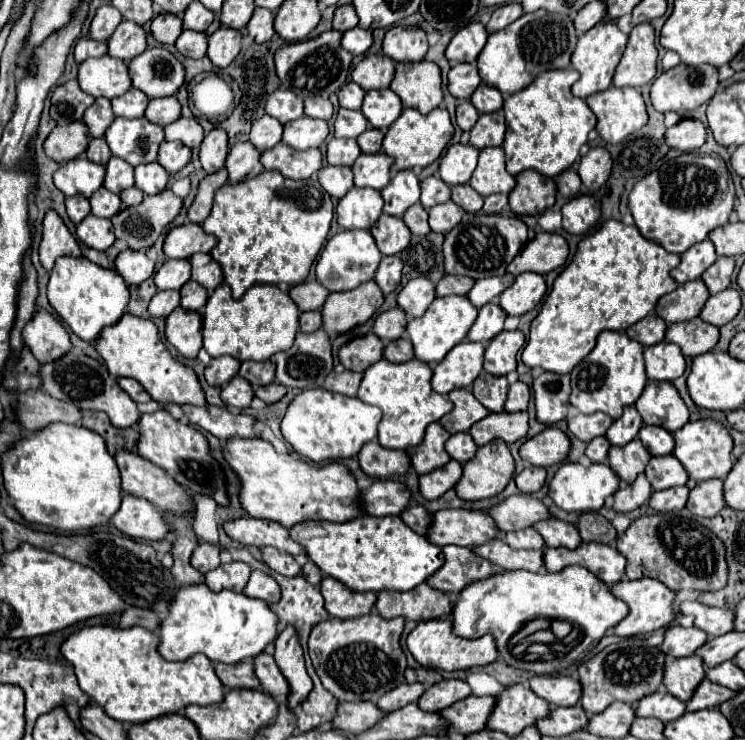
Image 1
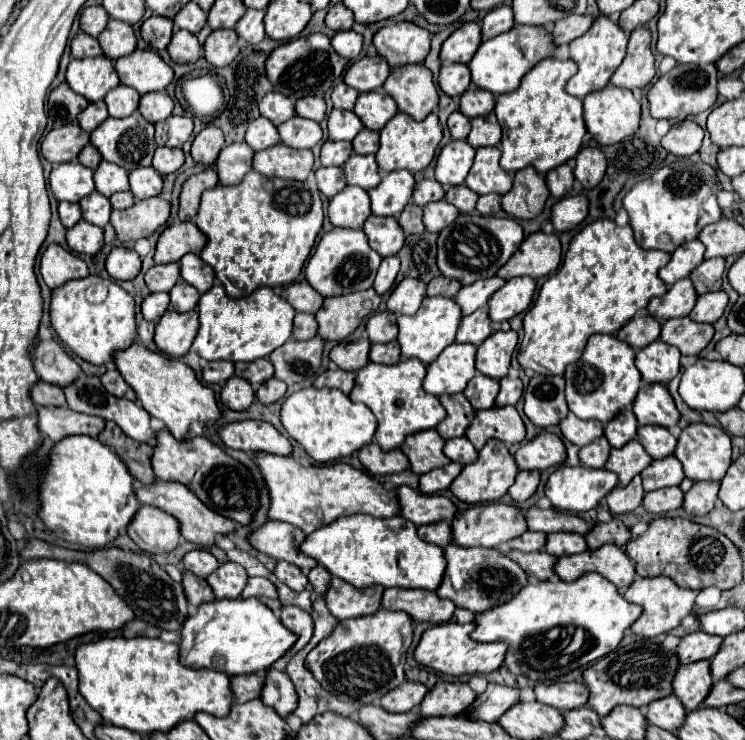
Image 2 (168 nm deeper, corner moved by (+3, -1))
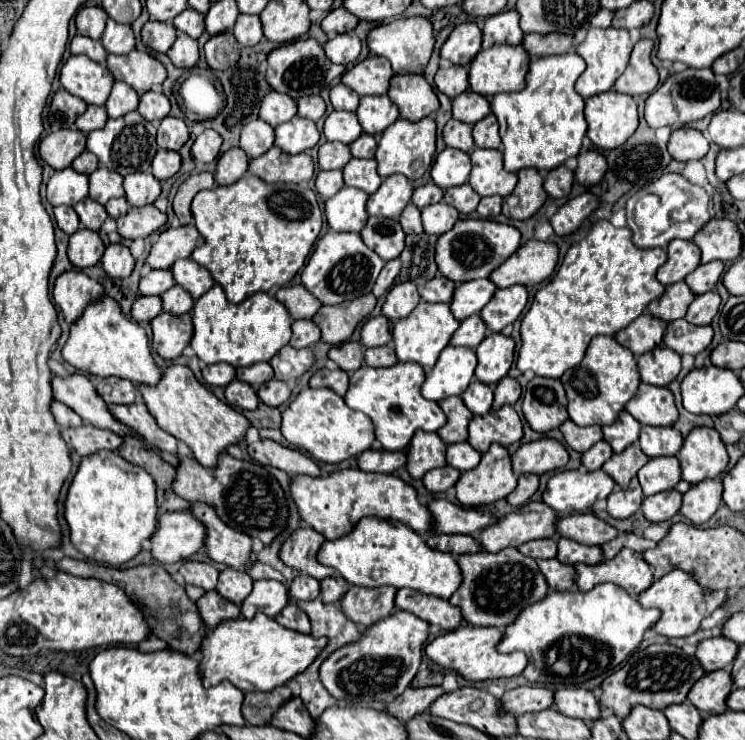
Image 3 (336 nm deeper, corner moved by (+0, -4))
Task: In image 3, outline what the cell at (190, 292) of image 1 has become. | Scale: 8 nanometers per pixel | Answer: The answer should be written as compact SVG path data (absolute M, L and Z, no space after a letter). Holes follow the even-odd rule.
M174 285L168 291L164 291L162 295L162 311L164 313L172 313L172 315L184 315L192 311L192 297L188 295L188 291L184 291L182 287Z

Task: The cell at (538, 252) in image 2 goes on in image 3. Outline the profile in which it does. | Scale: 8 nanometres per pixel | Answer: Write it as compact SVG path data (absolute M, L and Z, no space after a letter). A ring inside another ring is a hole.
M530 239L520 245L512 257L508 257L492 275L488 277L496 287L504 289L510 285L538 285L548 279L558 263L558 247L550 241Z

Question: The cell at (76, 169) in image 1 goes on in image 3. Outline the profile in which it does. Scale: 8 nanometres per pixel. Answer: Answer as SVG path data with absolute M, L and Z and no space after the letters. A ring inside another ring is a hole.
M72 167L56 171L48 179L46 199L52 207L56 207L56 205L76 205L86 195L88 195L88 175L82 175L82 173L74 171Z

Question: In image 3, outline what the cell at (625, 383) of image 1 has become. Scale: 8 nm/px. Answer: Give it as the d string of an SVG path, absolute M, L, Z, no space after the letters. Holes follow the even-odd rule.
M594 337L582 363L562 375L562 385L568 397L568 415L576 425L610 425L638 391L640 377L636 359L632 351L616 343L614 337Z

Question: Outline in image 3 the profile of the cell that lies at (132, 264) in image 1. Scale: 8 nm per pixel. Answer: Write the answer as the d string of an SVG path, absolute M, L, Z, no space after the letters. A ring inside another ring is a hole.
M110 243L104 249L104 255L102 255L100 261L102 261L106 275L112 277L112 279L130 277L132 269L134 269L134 257L132 257L130 249L122 243Z

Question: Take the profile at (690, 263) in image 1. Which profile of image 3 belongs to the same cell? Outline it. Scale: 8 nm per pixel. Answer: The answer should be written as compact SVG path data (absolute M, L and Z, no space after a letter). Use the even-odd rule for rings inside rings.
M674 239L668 243L668 261L658 269L658 281L662 285L670 285L682 281L688 273L692 273L700 265L700 249L692 241Z

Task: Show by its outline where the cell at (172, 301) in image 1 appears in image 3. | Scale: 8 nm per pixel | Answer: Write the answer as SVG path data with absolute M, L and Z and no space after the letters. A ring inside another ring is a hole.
M138 297L132 305L132 319L138 323L152 321L158 313L162 313L162 299L160 297Z

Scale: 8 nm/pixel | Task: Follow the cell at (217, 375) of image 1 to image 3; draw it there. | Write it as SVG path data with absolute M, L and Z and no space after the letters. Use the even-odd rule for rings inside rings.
M218 363L218 365L204 365L202 367L202 377L208 385L220 385L226 387L230 381L236 377L236 369L228 363Z

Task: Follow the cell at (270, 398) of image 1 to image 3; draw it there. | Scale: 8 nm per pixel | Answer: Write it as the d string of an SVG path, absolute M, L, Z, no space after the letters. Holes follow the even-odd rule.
M272 379L272 381L264 383L264 385L260 385L258 397L266 405L270 405L270 407L278 407L278 405L282 405L282 403L288 401L288 397L290 397L290 385L284 383L284 381Z

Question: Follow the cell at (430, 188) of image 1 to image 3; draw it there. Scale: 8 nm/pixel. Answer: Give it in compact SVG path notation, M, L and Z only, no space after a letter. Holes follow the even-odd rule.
M426 183L426 185L422 185L422 187L418 187L418 189L414 191L412 203L422 209L422 207L426 207L426 205L440 203L440 201L442 201L442 195L444 195L444 191L442 191L440 187L436 187L434 183Z

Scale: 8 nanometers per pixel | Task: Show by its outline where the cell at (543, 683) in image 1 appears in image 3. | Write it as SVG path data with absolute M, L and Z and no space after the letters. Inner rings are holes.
M568 687L556 691L556 709L568 717L578 717L586 723L600 719L600 703L592 691Z

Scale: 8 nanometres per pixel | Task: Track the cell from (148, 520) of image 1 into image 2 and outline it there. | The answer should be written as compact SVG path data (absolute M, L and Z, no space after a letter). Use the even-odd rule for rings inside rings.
M141 506L137 516L129 522L127 534L143 552L161 554L177 546L179 524L171 514L157 510L155 506Z

